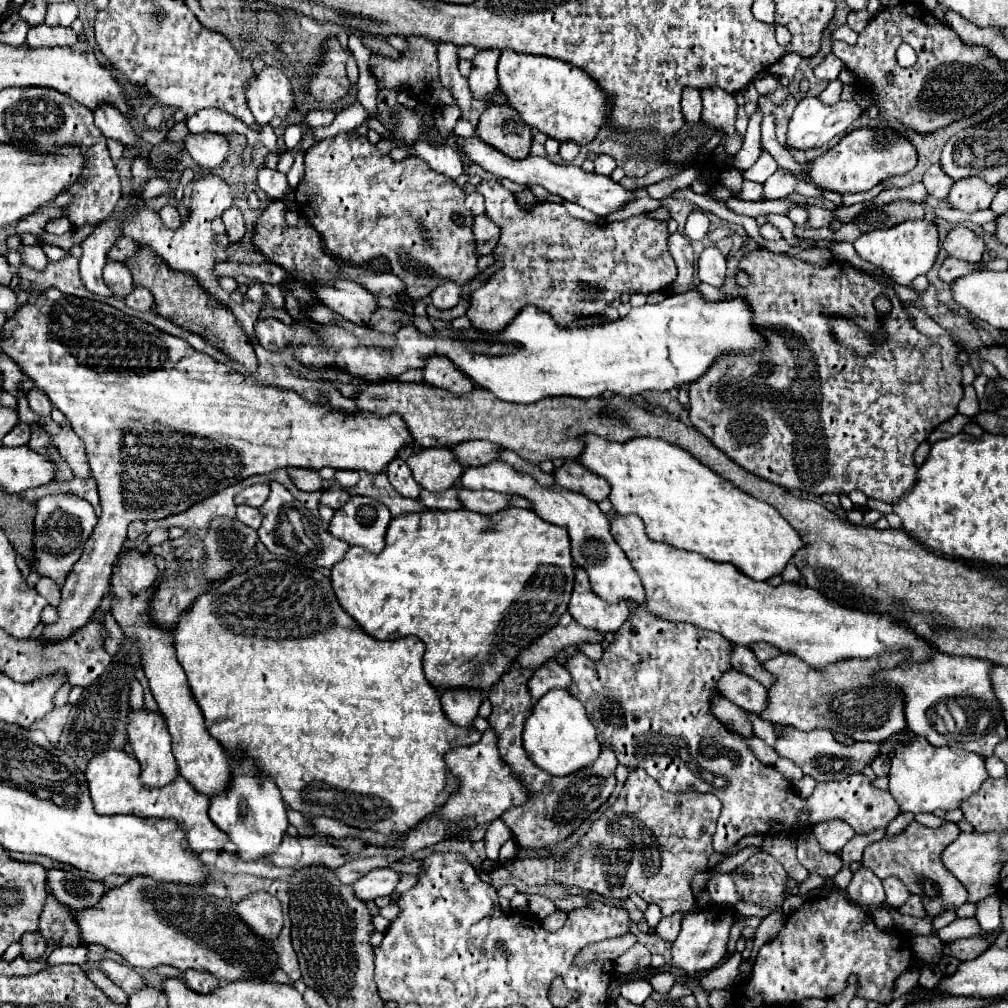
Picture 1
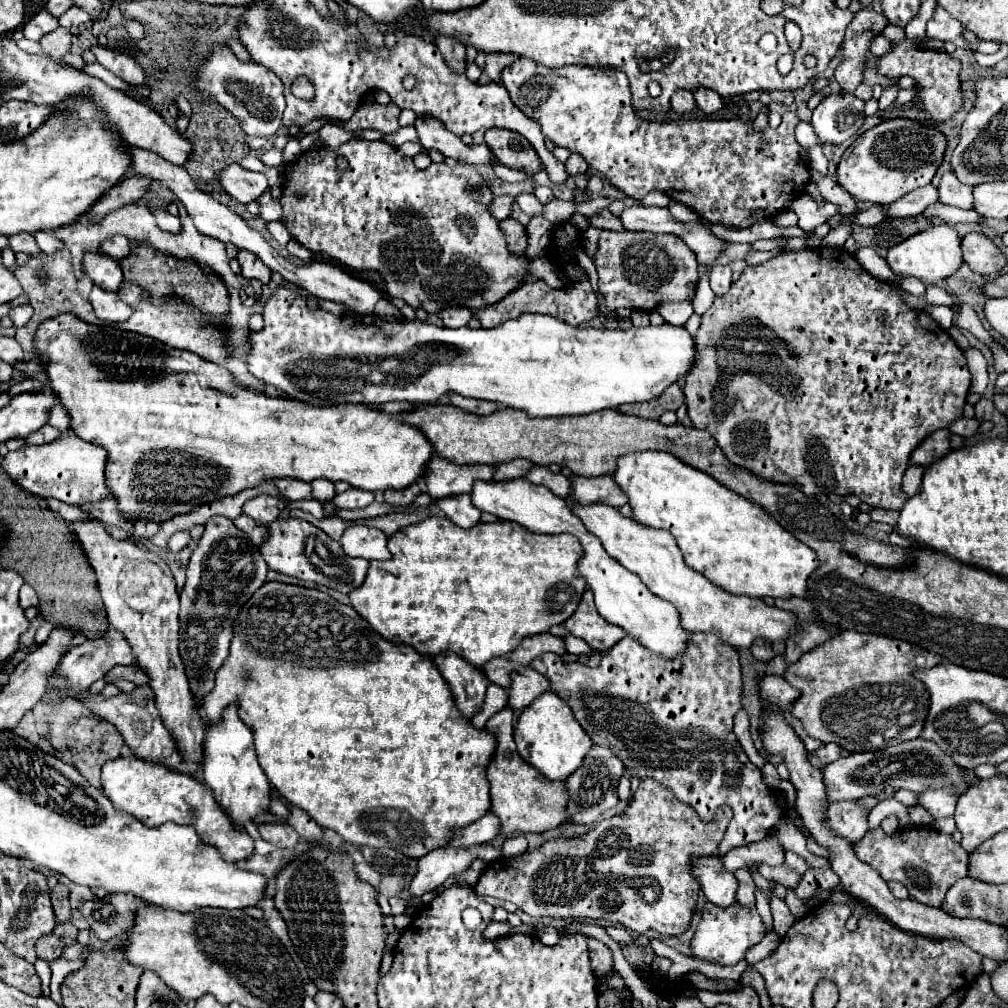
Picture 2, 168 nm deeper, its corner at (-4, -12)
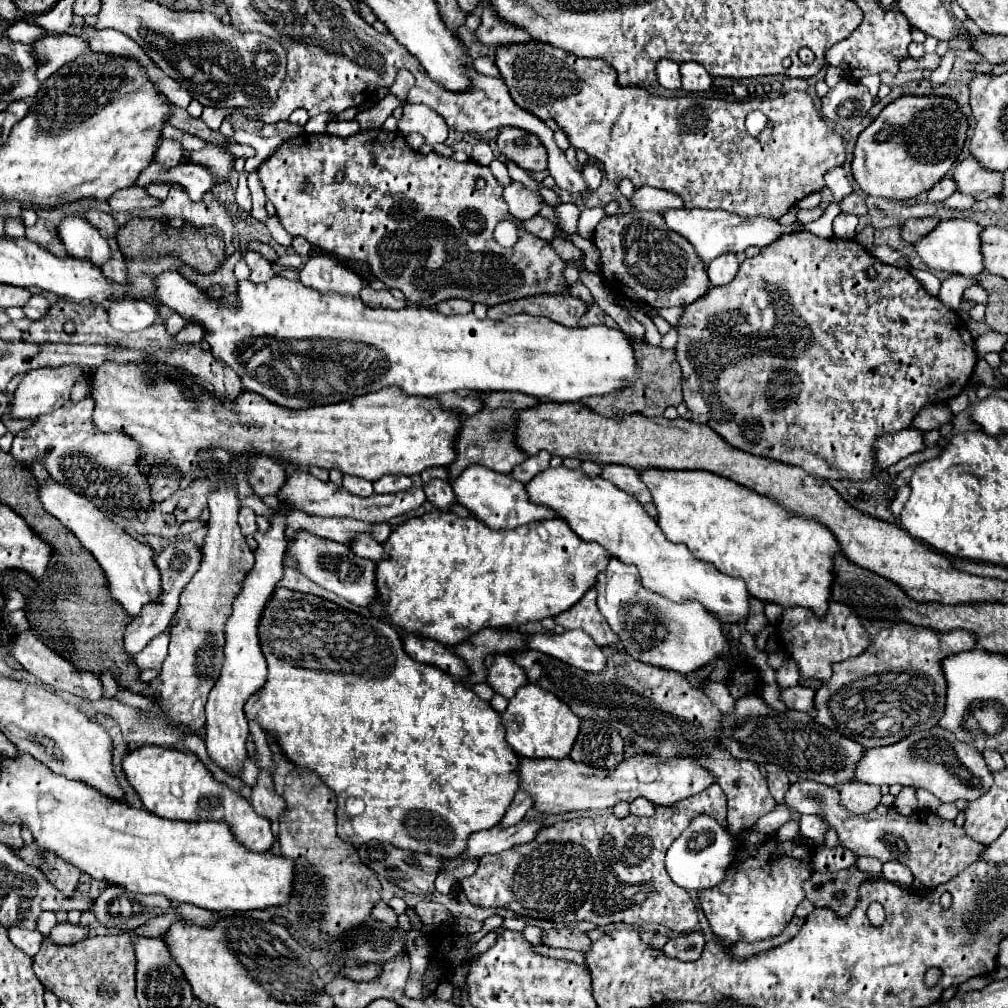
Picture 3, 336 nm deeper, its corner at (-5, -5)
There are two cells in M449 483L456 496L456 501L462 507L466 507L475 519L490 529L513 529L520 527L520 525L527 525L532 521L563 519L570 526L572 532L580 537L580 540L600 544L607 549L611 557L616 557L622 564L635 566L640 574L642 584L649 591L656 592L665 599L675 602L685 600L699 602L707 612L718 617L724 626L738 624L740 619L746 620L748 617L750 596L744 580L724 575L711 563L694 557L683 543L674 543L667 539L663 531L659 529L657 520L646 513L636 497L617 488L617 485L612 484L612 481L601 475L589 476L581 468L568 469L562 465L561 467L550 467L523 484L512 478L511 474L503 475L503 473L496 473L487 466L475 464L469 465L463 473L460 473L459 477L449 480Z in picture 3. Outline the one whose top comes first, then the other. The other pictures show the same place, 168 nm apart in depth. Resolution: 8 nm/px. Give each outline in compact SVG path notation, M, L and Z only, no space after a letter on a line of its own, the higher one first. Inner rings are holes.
M469 465L463 473L460 473L459 477L449 480L449 483L456 496L456 501L462 507L466 507L475 519L490 529L513 529L532 521L542 522L557 518L556 514L553 514L548 507L531 503L524 484L512 478L511 474L496 473L484 465Z
M562 465L561 467L550 467L539 473L531 481L526 482L524 488L531 503L551 509L557 518L566 521L566 524L570 526L572 532L576 533L577 537L580 537L580 540L600 544L607 549L611 557L616 557L622 564L635 566L642 584L649 591L656 592L665 599L675 602L685 600L699 602L707 612L718 617L724 626L738 624L740 619L746 620L748 617L750 596L744 580L724 575L711 563L694 557L683 543L674 543L667 539L663 531L659 529L657 520L646 513L636 497L617 488L617 485L612 484L609 479L603 478L601 475L589 476L581 468L568 469Z

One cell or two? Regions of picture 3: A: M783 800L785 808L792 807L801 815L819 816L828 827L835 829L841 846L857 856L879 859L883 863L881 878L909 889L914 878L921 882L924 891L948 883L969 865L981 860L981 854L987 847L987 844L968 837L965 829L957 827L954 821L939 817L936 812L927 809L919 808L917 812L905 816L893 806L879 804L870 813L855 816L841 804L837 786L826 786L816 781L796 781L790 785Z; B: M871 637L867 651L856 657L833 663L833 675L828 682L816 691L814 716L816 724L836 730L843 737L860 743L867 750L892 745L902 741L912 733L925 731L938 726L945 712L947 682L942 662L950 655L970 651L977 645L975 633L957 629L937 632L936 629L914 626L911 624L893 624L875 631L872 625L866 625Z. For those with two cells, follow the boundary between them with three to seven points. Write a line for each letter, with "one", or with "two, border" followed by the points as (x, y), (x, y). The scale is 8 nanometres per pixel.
A: two, border (883, 864), (887, 860), (897, 859), (915, 877)
B: one

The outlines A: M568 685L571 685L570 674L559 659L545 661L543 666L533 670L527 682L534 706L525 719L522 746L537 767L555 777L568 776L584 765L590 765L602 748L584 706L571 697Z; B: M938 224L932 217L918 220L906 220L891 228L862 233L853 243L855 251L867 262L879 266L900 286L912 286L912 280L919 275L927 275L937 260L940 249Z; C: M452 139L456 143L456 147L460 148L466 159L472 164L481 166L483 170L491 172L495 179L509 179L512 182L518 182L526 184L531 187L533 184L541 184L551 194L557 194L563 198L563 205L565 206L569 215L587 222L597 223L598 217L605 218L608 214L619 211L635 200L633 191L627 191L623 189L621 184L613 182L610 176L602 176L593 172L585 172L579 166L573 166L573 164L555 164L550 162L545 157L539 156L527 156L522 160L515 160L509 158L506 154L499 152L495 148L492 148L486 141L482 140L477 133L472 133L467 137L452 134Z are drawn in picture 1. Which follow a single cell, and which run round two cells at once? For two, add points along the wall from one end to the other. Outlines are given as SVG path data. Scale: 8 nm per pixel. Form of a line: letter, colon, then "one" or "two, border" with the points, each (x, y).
A: two, border (567, 689), (553, 687), (534, 701)
B: one
C: two, border (564, 200), (567, 199), (582, 205), (592, 211), (597, 217)

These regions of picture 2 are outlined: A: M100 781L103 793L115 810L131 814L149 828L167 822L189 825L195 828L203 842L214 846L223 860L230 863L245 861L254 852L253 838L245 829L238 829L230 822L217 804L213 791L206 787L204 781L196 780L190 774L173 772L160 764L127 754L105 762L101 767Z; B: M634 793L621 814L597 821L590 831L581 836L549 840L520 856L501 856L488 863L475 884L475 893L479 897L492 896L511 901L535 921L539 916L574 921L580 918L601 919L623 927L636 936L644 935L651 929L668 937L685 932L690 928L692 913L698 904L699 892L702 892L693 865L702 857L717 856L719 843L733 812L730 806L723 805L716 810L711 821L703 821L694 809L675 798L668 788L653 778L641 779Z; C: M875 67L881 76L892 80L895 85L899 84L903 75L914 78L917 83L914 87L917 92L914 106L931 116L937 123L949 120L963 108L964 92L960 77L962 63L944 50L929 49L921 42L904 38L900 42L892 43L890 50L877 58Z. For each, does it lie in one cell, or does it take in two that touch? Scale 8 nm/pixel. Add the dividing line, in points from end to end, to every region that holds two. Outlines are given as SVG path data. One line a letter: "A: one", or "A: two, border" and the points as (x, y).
A: one
B: one
C: one

